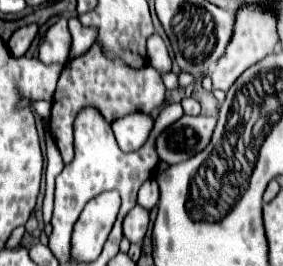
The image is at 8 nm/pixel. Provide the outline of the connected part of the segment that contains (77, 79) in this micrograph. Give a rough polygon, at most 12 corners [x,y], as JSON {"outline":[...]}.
{"outline":[[98,45],[66,63],[50,131],[64,163],[74,158],[78,109],[116,121],[138,111],[134,71]]}

